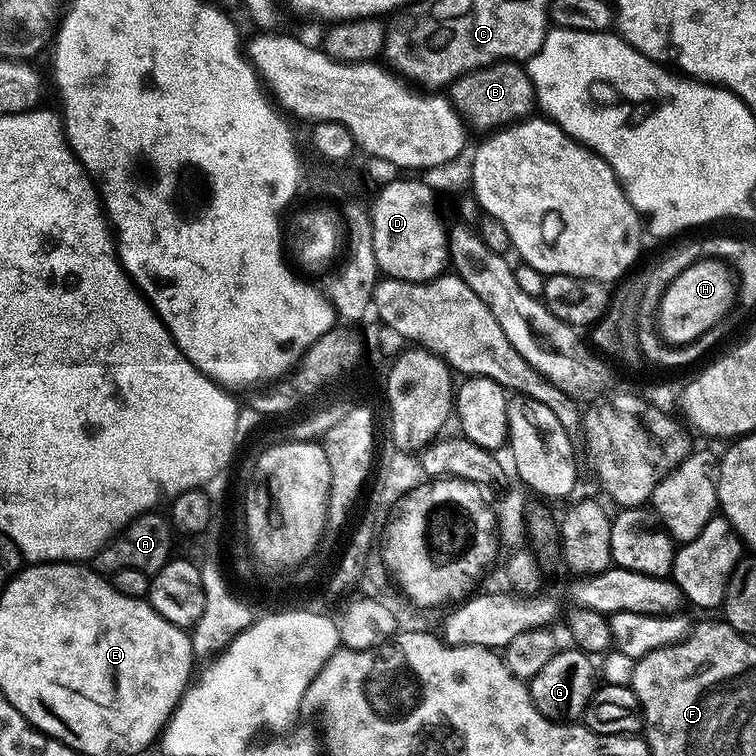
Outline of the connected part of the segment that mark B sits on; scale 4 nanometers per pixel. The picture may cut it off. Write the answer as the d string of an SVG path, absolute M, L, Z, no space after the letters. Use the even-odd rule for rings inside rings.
M501 60L462 74L453 84L447 85L446 95L465 121L473 129L481 128L484 134L525 119L531 113L528 111L537 107L536 91L528 77L527 67L510 60Z

